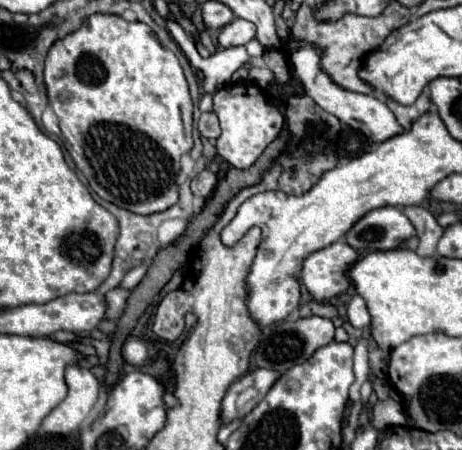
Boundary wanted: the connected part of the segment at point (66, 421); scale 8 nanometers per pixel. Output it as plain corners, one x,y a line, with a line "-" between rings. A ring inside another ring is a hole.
72,364
66,368
64,380
68,396
42,420
42,428
50,434
70,434
78,430
98,400
100,384
88,368

